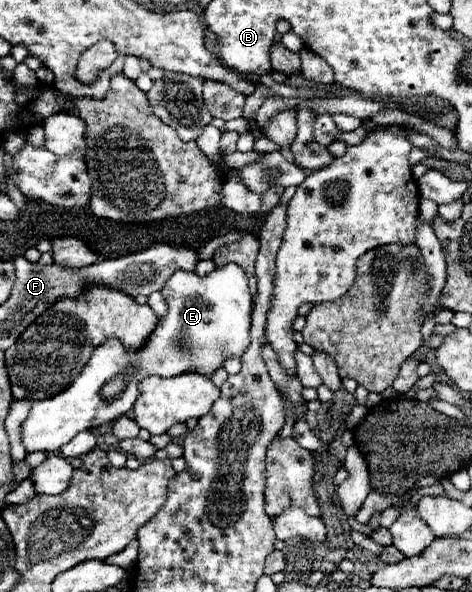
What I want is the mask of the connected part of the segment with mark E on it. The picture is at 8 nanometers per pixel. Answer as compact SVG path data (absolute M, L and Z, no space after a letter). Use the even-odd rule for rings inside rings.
M237 264L215 268L205 278L195 272L177 270L161 292L169 304L169 312L159 320L157 330L147 340L147 346L139 352L125 352L121 342L113 338L95 348L87 366L75 382L63 390L63 394L33 402L27 420L21 424L21 442L27 452L57 452L77 432L101 426L127 414L139 396L139 380L149 374L175 376L195 370L211 376L223 366L227 356L241 356L249 346L251 294L247 276ZM113 380L117 380L117 396L103 390Z

